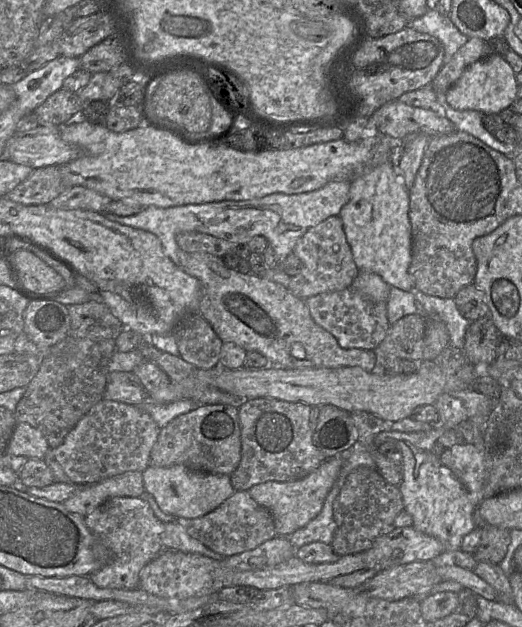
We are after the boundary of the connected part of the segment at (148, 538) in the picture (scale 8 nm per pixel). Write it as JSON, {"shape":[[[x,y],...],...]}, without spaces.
{"shape":[[[113,497],[86,515],[84,521],[92,533],[104,542],[112,552],[112,560],[89,576],[93,583],[101,588],[126,590],[138,588],[142,569],[164,550],[160,539],[164,523],[156,517],[149,503],[142,497]]]}

